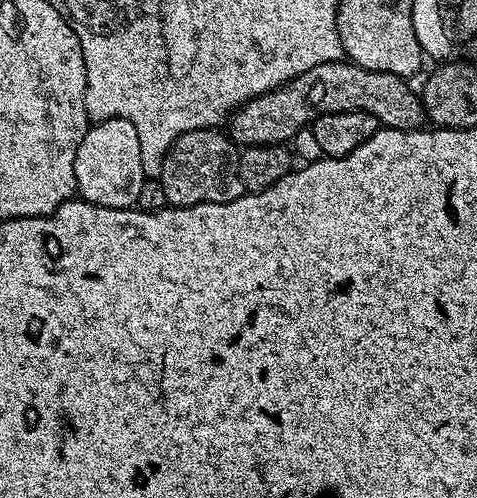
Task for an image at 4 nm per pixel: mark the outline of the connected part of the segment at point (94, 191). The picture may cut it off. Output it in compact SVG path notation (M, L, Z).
M120 117L94 122L81 139L81 147L77 147L77 159L73 159L73 175L75 188L82 200L97 207L132 208L139 200L145 180L137 127L133 127L129 119Z

